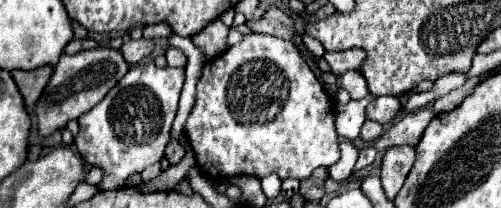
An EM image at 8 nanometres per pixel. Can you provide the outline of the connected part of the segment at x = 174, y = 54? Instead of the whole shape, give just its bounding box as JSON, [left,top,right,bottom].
[165,48,187,66]

